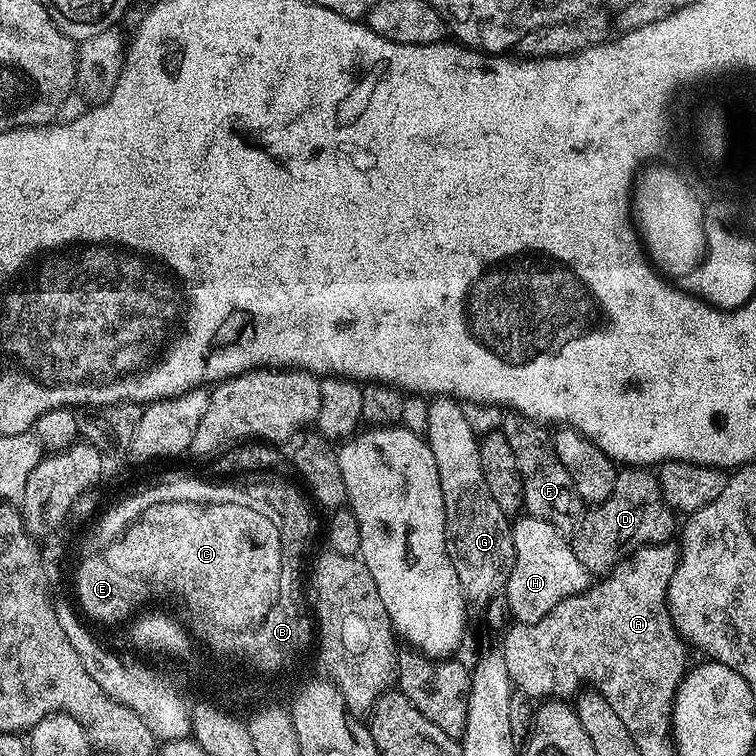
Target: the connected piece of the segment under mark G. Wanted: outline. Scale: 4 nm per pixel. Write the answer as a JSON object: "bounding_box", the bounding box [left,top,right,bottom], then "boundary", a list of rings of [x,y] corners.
{"bounding_box":[426,398,516,605],"boundary":[[[436,398],[429,403],[426,439],[430,450],[434,450],[434,462],[438,462],[438,478],[442,482],[442,502],[446,514],[444,533],[450,562],[454,562],[454,574],[458,574],[464,599],[469,605],[488,605],[492,597],[501,595],[508,587],[516,547],[510,518],[502,506],[494,502],[494,494],[490,494],[490,486],[486,486],[480,440],[470,422],[466,422],[461,401]]]}

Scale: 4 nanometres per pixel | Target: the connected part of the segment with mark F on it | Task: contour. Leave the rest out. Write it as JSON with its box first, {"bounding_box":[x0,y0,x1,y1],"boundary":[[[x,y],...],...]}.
{"bounding_box":[502,411,586,534],"boundary":[[[514,411],[505,415],[502,430],[506,434],[506,442],[510,442],[510,450],[514,450],[514,462],[518,462],[527,515],[542,518],[565,534],[571,533],[583,518],[586,505],[578,490],[574,490],[574,481],[570,474],[566,474],[566,466],[558,462],[553,433],[541,421],[531,420],[529,416],[521,416]]]}

